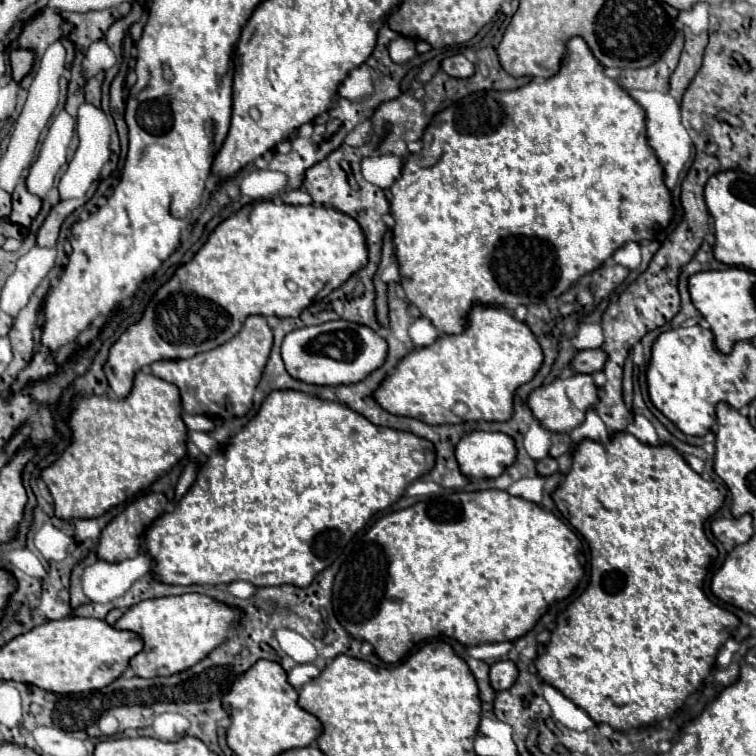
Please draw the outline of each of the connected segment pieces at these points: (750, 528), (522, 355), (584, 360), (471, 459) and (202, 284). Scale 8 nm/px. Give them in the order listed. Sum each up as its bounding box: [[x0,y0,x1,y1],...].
[[710,515,754,551],[374,305,544,425],[572,349,606,373],[456,431,516,477],[104,201,368,399]]

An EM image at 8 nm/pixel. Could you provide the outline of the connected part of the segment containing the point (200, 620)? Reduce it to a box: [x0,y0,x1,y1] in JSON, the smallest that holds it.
[114,593,242,677]

